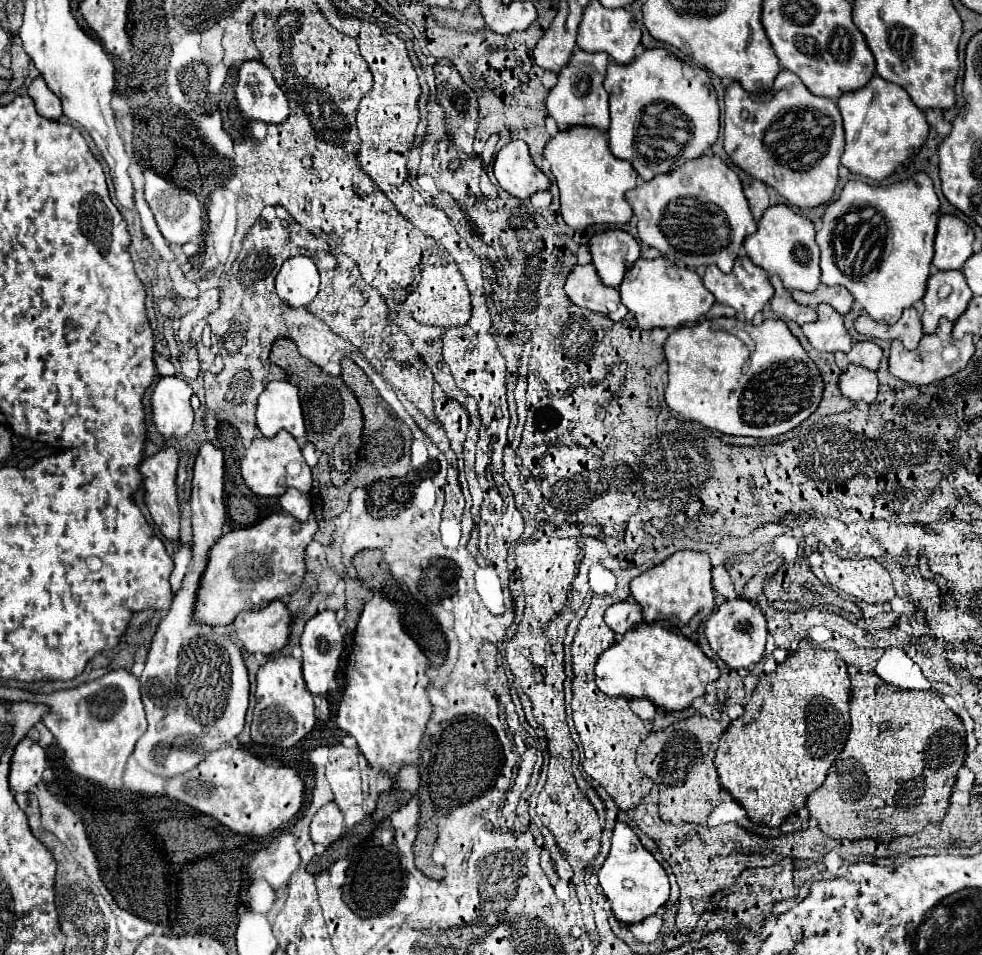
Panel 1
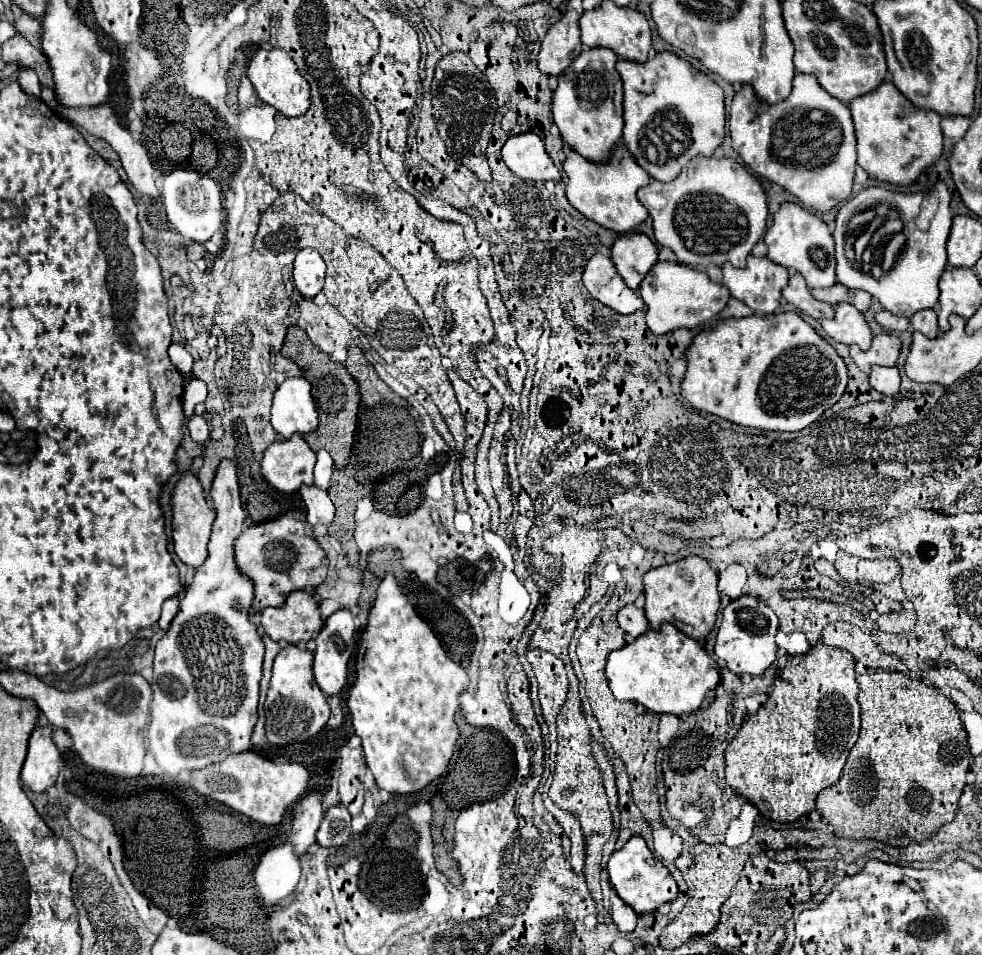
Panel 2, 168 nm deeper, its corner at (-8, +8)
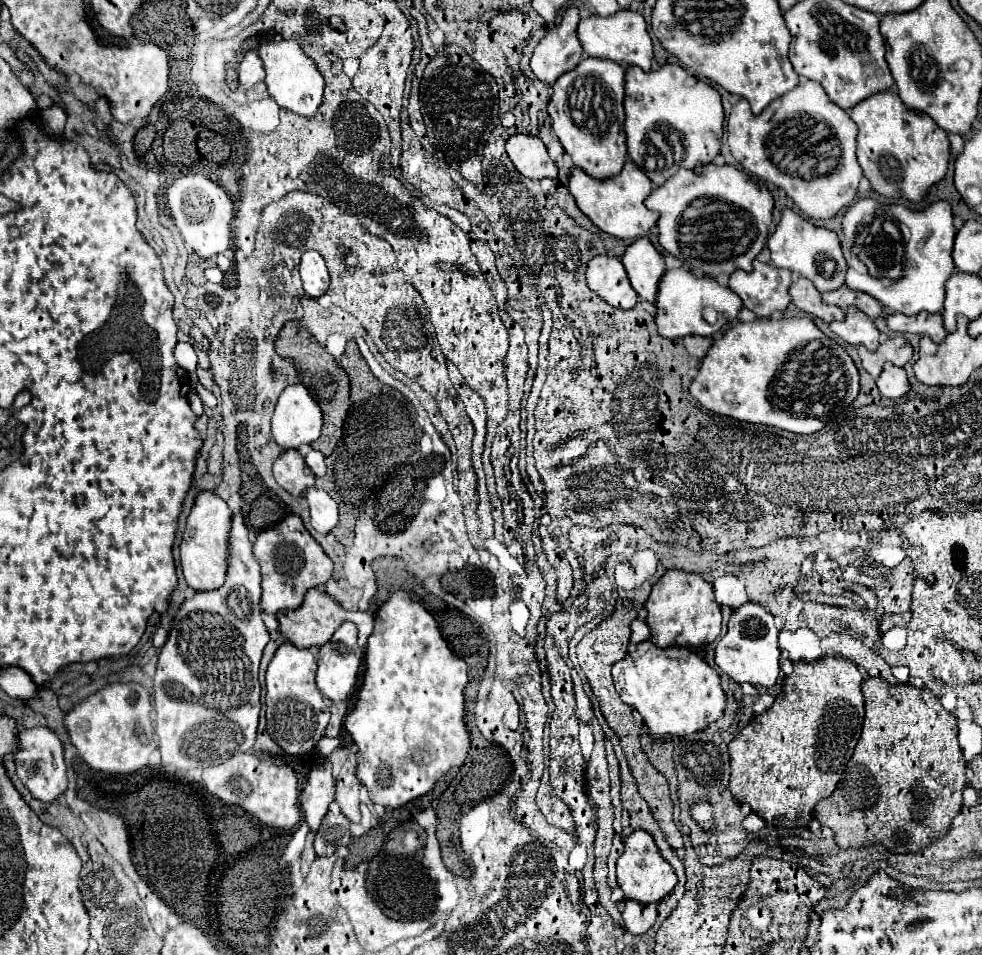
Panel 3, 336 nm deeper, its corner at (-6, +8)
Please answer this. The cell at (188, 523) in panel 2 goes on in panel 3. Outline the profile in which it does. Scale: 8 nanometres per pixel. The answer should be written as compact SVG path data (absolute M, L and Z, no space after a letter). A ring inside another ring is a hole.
M200 492L196 504L188 516L184 544L180 544L180 560L186 582L196 592L216 590L226 582L228 560L230 560L230 526L232 526L232 510L228 504L216 496L214 492Z

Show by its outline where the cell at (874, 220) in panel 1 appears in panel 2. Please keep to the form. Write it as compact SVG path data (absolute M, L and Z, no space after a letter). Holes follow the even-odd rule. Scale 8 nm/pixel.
M936 182L934 189L925 198L922 192L902 194L890 192L880 186L864 188L852 200L848 200L836 216L836 228L832 234L836 242L836 278L850 290L866 290L868 294L872 294L874 300L882 304L884 310L896 316L912 316L922 308L932 308L938 302L938 280L946 268L946 240L950 234L950 226L950 192L944 182Z

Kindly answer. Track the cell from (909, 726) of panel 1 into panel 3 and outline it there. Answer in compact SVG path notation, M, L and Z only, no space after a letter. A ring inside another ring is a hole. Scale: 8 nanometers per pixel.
M868 678L862 684L866 698L866 718L862 736L836 792L814 808L814 818L834 832L840 848L864 848L872 844L886 846L890 852L920 852L932 840L944 836L962 808L962 790L966 786L966 762L958 744L958 720L944 710L938 696L930 690L918 690L910 684L888 684Z

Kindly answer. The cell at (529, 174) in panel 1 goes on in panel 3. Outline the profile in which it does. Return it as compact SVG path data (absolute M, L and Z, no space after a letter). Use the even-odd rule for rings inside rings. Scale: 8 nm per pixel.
M512 134L506 142L506 152L518 172L532 180L556 178L558 168L550 160L544 142L538 136L528 134Z

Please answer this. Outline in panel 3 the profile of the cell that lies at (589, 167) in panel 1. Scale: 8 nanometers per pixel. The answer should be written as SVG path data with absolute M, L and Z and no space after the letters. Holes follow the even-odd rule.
M628 160L624 166L624 172L620 176L614 176L612 180L592 180L588 174L580 172L580 168L572 170L570 174L570 192L578 204L578 208L606 234L620 238L620 240L632 240L646 236L658 222L658 214L648 210L644 206L646 196L652 192L652 182Z

